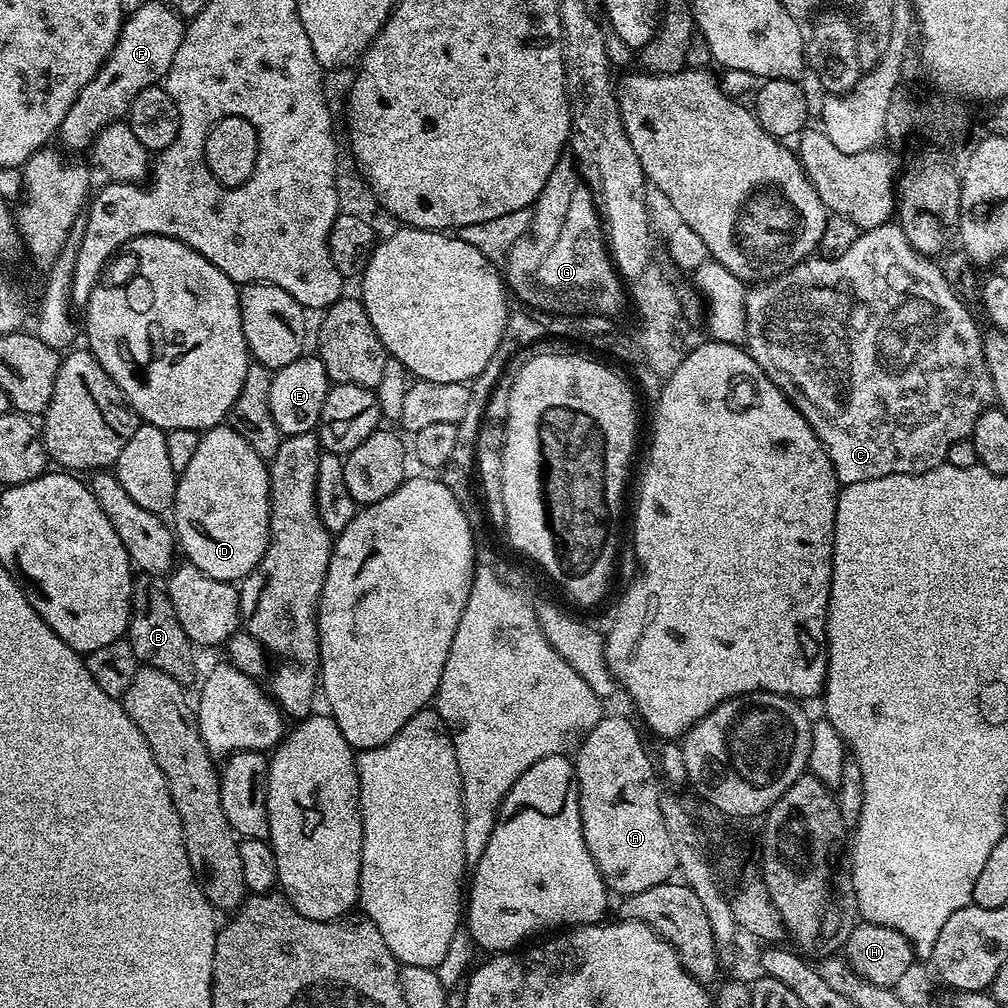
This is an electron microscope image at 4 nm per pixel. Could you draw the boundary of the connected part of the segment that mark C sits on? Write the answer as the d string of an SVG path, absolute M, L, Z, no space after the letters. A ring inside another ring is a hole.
M889 222L861 231L854 244L837 257L825 259L819 254L813 255L780 276L774 276L767 282L753 283L746 291L746 351L752 355L754 362L758 362L758 366L762 366L766 378L770 378L770 382L774 382L774 386L778 386L778 390L782 390L782 394L791 400L802 418L806 418L818 442L822 442L841 485L866 482L870 478L882 478L890 474L917 476L934 470L947 461L950 446L959 440L969 439L974 422L978 422L987 408L993 407L996 395L986 370L982 330L976 326L971 310L956 297L945 269L941 265L940 269L936 263L935 259L924 256L910 246L899 223Z

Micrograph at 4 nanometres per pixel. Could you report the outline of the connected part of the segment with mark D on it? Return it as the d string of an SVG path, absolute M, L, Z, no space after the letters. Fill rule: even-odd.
M233 428L207 429L194 458L176 481L174 535L179 551L188 555L187 563L198 566L210 578L243 581L256 571L268 549L271 509L268 464Z

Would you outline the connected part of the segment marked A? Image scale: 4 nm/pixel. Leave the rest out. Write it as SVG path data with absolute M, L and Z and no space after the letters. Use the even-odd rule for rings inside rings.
M605 715L590 731L584 733L579 741L578 747L574 752L574 763L576 766L576 784L580 788L580 817L584 820L584 837L586 838L586 846L590 850L590 858L594 858L594 862L598 866L598 870L602 874L604 884L608 887L609 893L615 894L617 897L623 898L633 896L642 890L650 890L650 886L658 886L665 883L669 879L668 876L677 871L676 858L674 849L670 844L670 836L666 832L666 825L662 820L662 813L659 810L659 794L661 785L656 785L658 781L658 772L654 767L654 760L648 757L648 752L644 749L644 744L640 741L639 732L632 726L631 722L624 716Z

